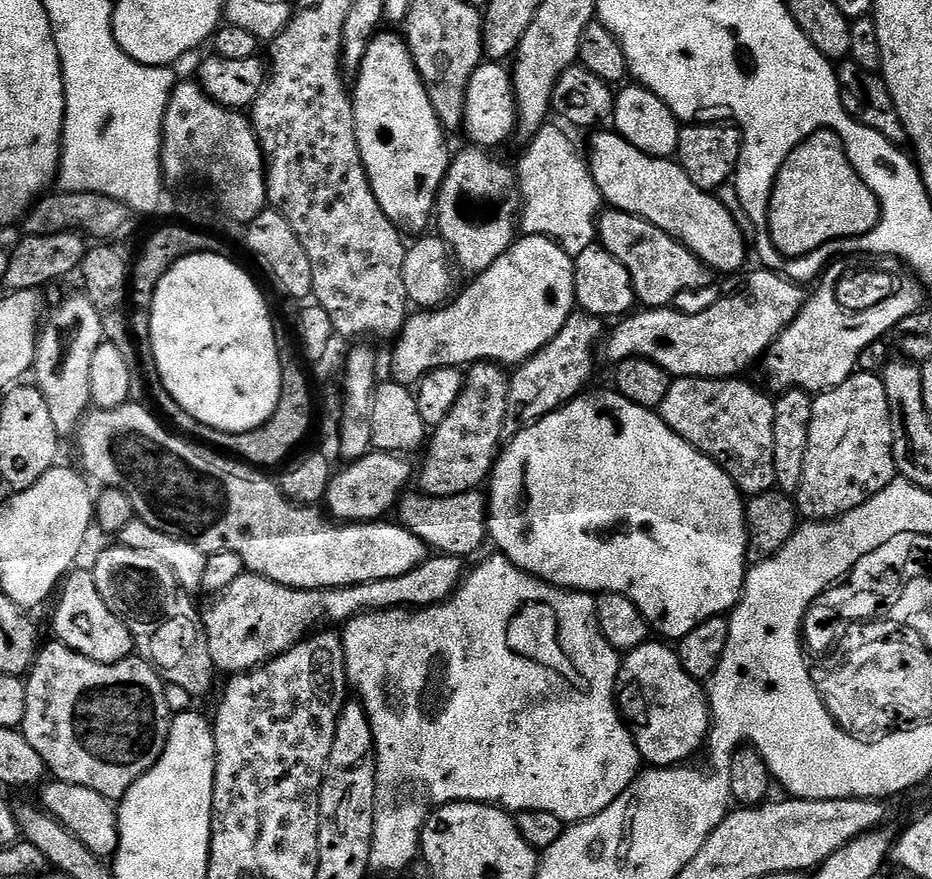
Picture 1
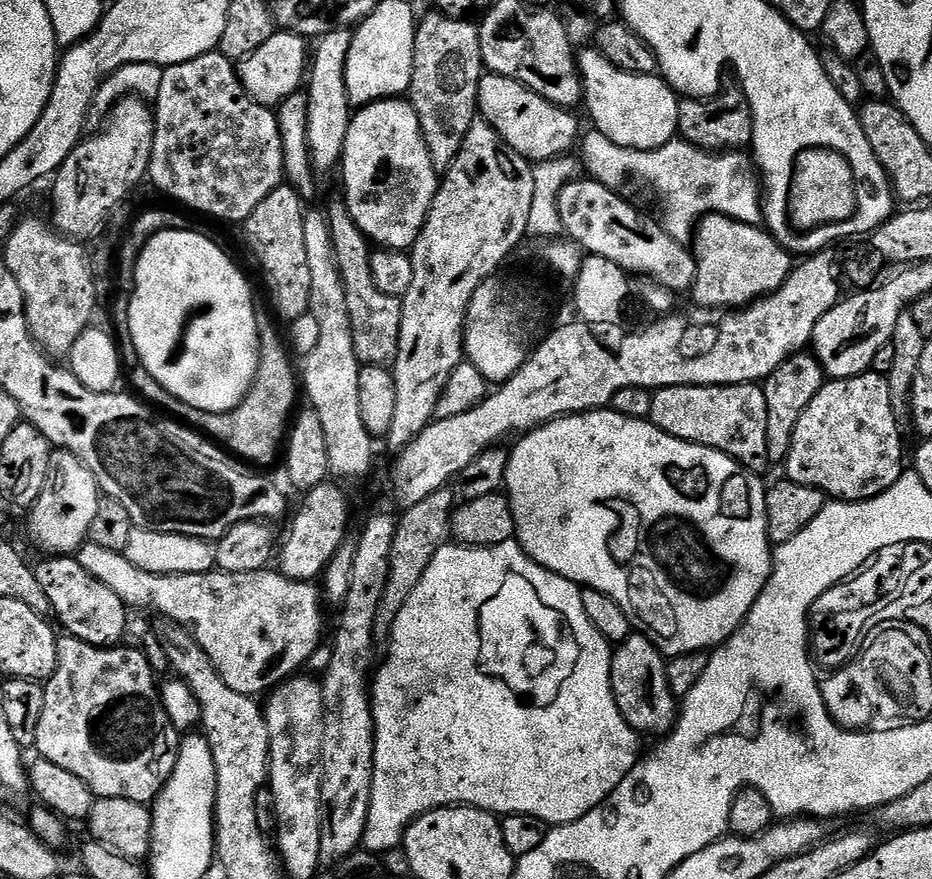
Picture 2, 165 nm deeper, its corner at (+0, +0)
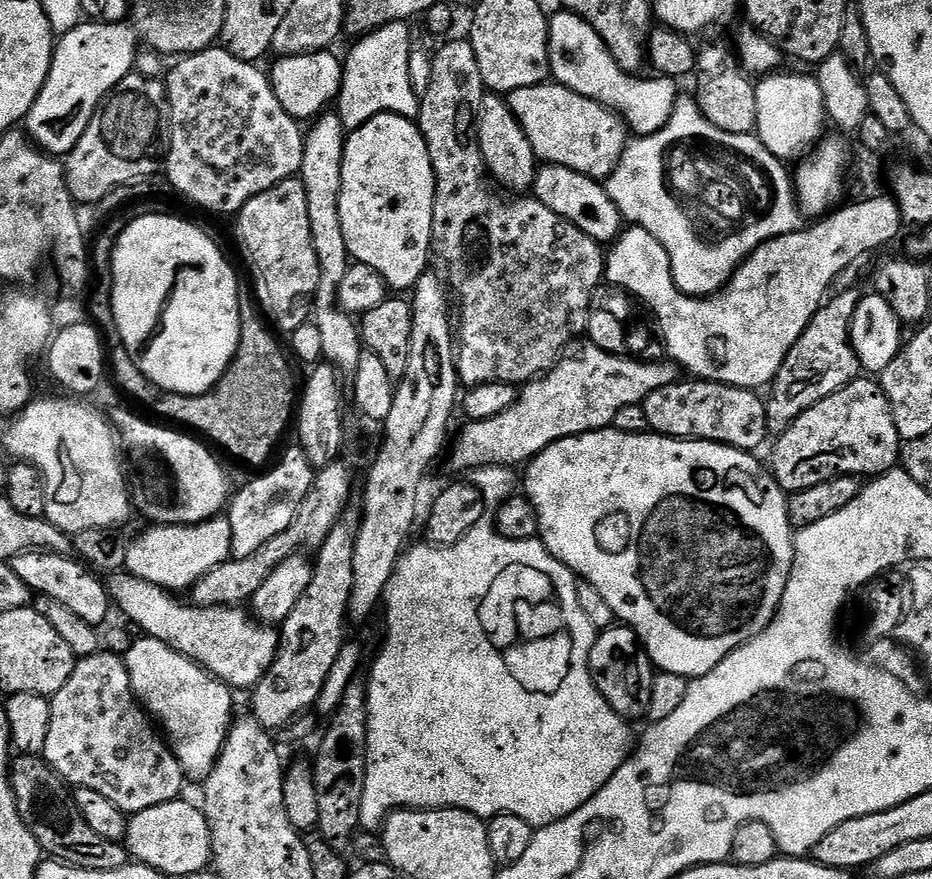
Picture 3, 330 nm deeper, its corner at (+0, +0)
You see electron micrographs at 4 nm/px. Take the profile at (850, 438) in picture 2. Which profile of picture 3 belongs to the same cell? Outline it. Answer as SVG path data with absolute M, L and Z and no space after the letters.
M872 378L858 379L810 406L775 443L770 471L788 494L818 486L818 482L835 476L883 476L902 460L902 441L898 426L894 426L890 402Z

